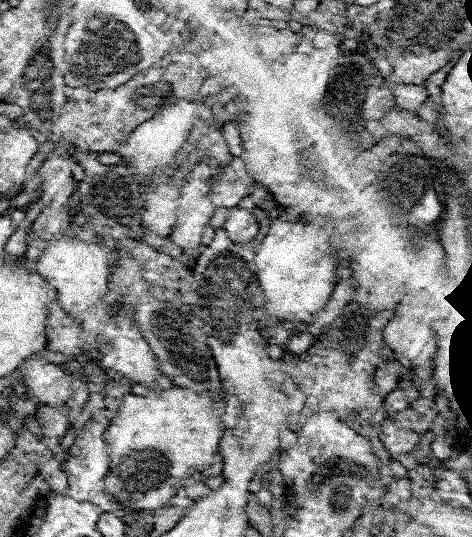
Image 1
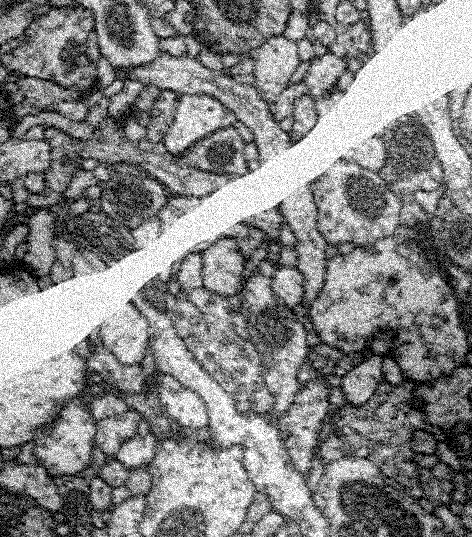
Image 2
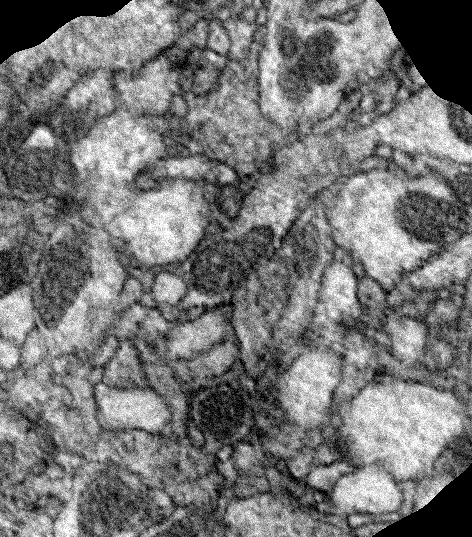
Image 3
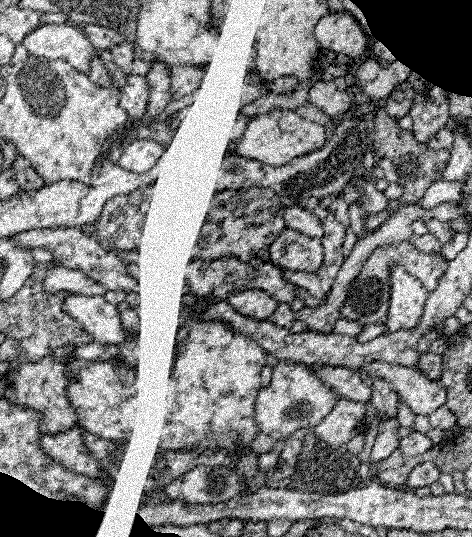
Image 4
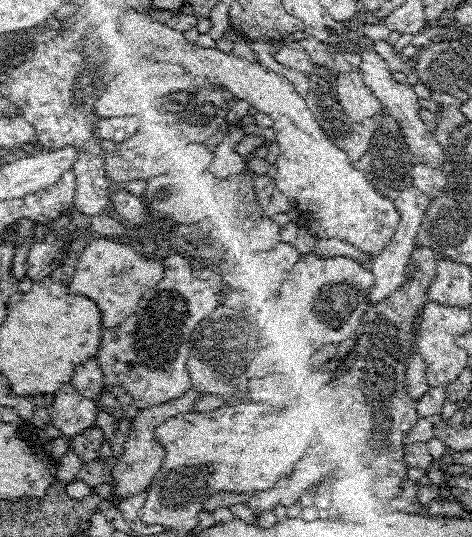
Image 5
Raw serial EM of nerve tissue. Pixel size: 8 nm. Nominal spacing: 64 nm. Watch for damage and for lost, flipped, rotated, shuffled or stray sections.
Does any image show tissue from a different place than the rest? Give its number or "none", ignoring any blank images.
none

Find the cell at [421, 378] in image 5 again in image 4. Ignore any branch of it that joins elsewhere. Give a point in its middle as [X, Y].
[8, 349]

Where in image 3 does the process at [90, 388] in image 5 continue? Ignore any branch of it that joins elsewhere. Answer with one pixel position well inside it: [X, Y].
[359, 366]

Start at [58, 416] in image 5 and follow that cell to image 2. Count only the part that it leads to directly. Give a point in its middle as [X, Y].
[112, 433]

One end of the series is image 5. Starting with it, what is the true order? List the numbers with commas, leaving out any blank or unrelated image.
5, 1, 3, 2, 4

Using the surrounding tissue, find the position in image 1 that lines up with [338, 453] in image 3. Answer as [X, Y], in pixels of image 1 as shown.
[8, 261]

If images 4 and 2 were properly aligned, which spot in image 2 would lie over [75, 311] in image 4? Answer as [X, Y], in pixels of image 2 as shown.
[361, 406]

